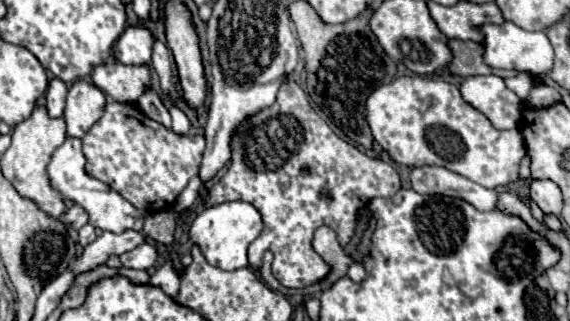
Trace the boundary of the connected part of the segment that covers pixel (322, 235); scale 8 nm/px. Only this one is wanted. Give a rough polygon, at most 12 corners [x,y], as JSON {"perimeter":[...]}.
{"perimeter":[[327,226],[315,232],[313,248],[331,266],[315,286],[297,290],[315,296],[347,274],[353,258]]}

